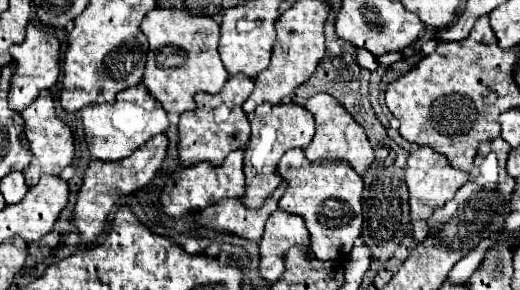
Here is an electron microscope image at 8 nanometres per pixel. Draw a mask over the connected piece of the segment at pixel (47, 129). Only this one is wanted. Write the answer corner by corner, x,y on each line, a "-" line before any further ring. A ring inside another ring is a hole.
48,91
40,93
38,99
28,109
22,111
22,119
24,119
24,133
28,139
28,147
32,153
32,161
24,169
24,179
28,187
34,187
40,175
60,175
60,171
72,163
74,137
72,137
72,131
56,117
54,101

